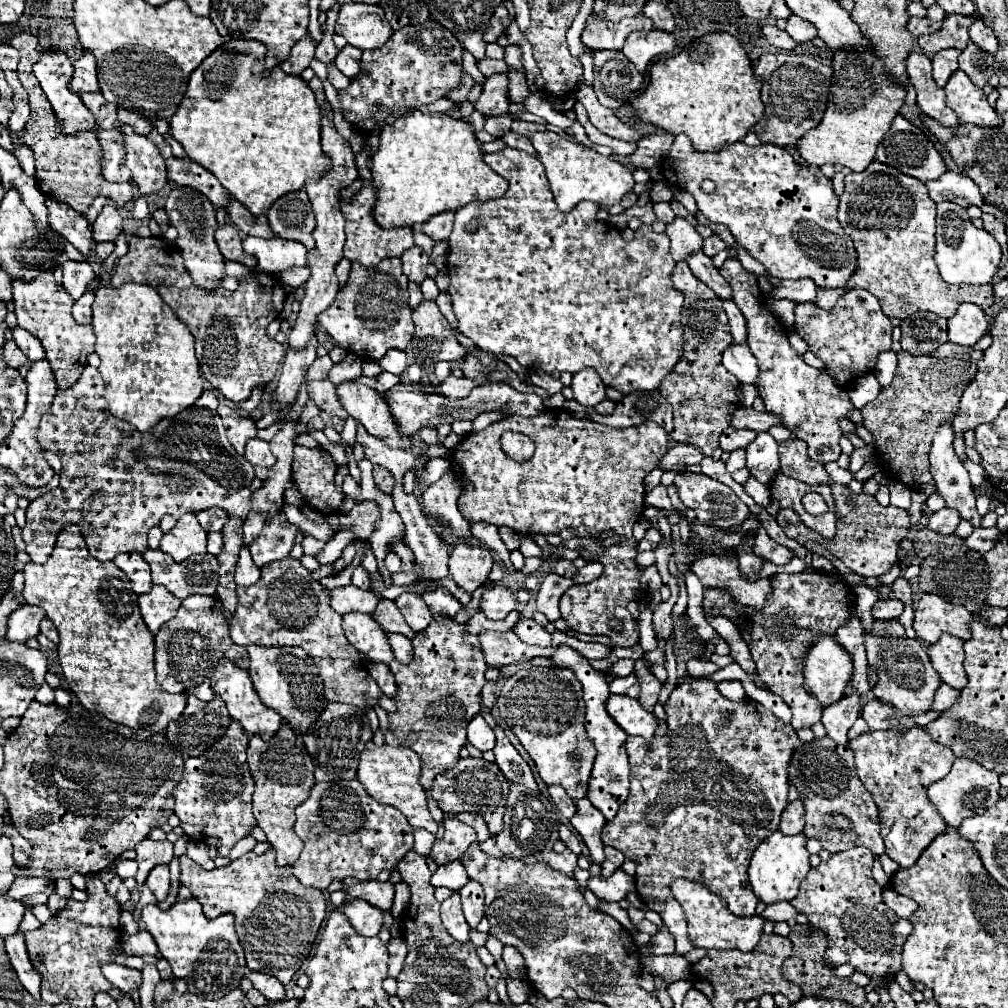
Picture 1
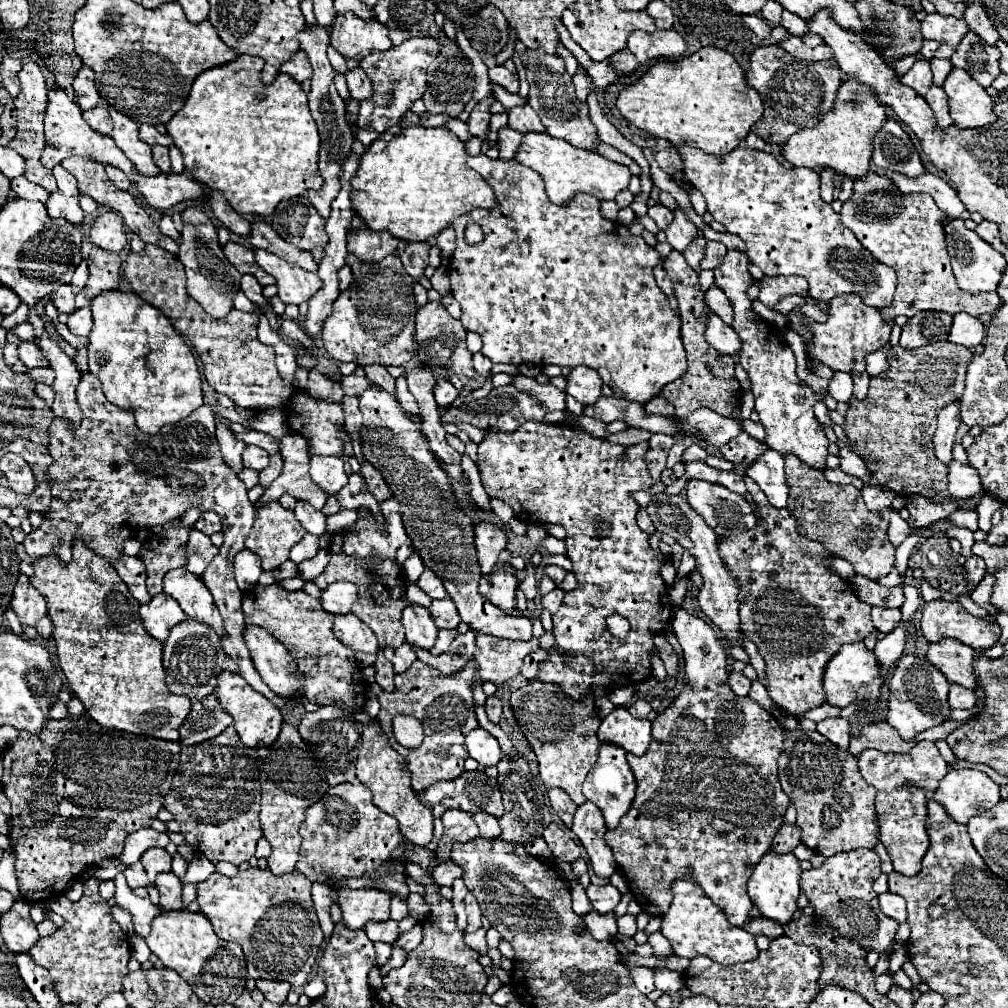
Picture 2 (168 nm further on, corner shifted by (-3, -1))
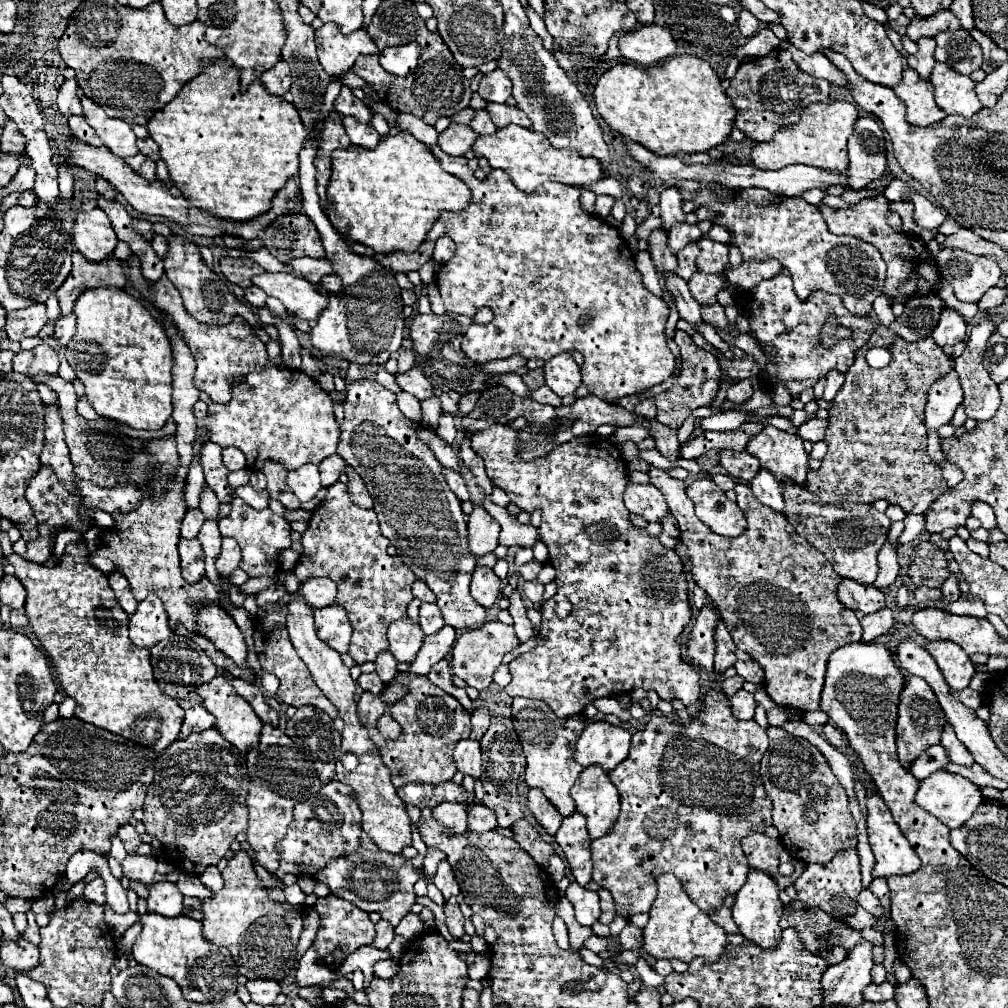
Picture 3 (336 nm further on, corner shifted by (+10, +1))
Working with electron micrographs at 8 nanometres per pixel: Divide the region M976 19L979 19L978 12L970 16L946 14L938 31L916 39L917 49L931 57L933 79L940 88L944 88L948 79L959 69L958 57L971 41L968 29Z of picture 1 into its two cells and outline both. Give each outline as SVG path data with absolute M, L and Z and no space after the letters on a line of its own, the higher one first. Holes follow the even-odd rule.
M978 12L970 16L946 14L944 20L941 21L940 29L934 33L920 35L916 39L916 47L928 57L933 57L938 51L948 48L962 52L971 41L968 29L976 19L979 19Z
M948 48L938 51L938 53L931 57L933 79L940 88L944 88L948 79L959 69L958 57L960 52L960 50Z

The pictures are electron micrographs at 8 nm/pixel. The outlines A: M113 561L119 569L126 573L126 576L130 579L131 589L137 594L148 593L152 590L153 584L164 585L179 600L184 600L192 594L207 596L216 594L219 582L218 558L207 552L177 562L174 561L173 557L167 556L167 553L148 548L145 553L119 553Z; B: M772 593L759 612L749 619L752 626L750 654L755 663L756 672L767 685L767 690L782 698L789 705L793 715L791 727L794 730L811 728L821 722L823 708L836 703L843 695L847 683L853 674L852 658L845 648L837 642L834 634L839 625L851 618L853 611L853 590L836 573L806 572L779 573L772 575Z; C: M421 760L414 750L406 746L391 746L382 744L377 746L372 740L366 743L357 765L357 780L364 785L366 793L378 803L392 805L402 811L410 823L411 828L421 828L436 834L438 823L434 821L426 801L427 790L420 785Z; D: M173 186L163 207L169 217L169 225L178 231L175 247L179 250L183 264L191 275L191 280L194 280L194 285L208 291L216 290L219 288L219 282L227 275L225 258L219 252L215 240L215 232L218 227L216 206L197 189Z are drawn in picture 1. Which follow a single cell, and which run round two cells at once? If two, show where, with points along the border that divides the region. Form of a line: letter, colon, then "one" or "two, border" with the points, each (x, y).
A: two, border (143, 553), (141, 556), (149, 567), (150, 578), (153, 583)
B: two, border (833, 636), (823, 633), (803, 653), (801, 658), (803, 687), (819, 702), (822, 708)
C: one
D: one

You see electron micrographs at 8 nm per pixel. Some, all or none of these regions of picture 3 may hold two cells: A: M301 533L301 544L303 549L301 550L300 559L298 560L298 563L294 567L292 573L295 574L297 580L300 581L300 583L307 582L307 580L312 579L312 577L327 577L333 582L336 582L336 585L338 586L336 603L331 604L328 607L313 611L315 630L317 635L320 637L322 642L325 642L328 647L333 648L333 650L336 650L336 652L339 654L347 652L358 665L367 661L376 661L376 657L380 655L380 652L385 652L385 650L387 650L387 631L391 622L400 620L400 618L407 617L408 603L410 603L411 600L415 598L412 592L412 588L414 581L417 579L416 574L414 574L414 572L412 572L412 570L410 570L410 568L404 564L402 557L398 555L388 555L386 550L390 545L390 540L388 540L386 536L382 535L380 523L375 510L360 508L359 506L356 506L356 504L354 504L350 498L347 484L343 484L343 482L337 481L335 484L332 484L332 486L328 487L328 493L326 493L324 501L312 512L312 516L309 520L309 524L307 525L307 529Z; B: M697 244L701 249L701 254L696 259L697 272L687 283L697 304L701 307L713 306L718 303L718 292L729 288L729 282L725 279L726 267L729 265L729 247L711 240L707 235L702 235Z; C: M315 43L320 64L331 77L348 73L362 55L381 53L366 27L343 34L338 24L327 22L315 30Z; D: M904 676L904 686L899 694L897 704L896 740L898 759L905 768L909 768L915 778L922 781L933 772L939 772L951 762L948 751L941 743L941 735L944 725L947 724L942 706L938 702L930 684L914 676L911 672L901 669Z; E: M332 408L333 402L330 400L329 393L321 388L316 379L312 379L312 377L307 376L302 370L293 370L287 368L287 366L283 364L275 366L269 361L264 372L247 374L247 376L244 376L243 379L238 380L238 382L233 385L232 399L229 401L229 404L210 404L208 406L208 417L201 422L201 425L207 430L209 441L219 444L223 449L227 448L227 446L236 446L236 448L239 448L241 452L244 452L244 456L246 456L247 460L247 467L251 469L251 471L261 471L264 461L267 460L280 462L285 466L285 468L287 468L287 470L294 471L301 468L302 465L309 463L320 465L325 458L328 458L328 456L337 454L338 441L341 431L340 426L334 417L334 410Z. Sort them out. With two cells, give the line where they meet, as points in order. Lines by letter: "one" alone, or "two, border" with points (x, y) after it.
A: two, border (334, 603), (346, 612), (351, 623), (348, 652)
B: two, border (697, 271), (711, 274), (724, 277)
C: one
D: two, border (940, 743), (930, 745), (908, 767)
E: one

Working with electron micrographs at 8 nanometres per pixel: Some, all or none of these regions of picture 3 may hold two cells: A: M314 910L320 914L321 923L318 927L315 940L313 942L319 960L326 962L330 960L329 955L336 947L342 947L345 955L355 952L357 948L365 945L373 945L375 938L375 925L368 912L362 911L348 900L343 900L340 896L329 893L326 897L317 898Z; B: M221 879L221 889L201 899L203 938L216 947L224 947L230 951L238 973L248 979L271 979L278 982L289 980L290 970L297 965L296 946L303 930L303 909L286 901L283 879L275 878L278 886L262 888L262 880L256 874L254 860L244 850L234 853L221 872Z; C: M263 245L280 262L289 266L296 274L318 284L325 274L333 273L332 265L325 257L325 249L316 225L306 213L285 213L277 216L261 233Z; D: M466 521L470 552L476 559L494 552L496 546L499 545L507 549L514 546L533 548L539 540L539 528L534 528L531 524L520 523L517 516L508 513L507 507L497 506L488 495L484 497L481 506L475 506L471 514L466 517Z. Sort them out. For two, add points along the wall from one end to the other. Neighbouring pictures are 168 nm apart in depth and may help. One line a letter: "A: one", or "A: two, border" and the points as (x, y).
A: one
B: one
C: two, border (325, 257), (296, 256), (285, 263)
D: two, border (481, 504), (500, 526), (498, 533), (499, 544)

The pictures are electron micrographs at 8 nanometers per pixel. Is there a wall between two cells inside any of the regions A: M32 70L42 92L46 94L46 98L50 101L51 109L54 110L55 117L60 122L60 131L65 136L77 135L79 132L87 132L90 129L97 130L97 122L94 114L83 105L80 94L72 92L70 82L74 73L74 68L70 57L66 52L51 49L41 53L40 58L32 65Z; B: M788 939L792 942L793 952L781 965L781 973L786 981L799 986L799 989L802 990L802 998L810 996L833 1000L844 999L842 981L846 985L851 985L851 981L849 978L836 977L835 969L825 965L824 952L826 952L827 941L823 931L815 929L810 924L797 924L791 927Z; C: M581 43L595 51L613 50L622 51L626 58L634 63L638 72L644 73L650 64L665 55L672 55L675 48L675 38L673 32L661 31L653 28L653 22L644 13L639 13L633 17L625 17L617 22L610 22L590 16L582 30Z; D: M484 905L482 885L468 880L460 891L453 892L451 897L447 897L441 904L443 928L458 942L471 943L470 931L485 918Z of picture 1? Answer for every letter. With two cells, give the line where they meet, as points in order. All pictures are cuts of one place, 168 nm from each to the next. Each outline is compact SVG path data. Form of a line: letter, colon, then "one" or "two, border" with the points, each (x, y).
A: one
B: one
C: two, border (652, 28), (646, 31), (634, 30), (625, 39), (621, 50)
D: two, border (457, 892), (460, 897), (463, 917), (472, 928)

